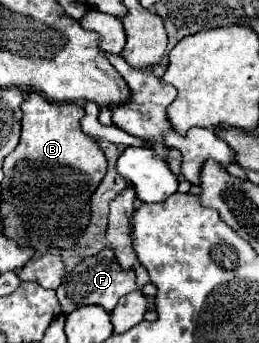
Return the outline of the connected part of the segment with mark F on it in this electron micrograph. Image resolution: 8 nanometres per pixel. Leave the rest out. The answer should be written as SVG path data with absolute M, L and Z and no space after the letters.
M102 249L98 255L94 257L86 257L82 259L64 279L62 285L56 289L56 297L60 301L62 313L68 315L72 313L76 307L80 305L100 305L102 309L106 309L108 313L116 307L118 299L132 293L136 289L136 277L134 271L124 271L114 255L112 249Z

